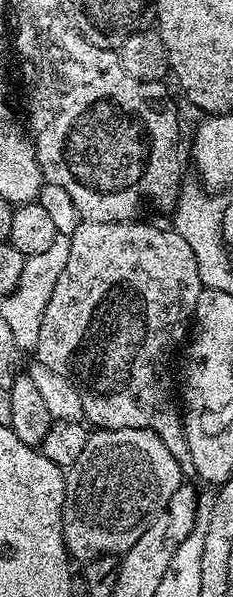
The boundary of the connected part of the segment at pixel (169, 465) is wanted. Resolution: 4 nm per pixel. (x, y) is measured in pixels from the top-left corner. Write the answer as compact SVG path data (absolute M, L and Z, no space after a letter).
M95 428L86 438L84 451L80 455L80 459L76 459L76 463L69 466L66 473L66 502L62 508L62 530L64 531L66 552L70 554L75 562L79 561L79 563L95 561L98 557L113 557L128 552L132 547L132 543L136 543L136 539L140 539L140 535L144 535L144 531L150 525L150 520L164 508L168 503L168 499L172 499L172 491L179 489L183 483L184 474L180 463L174 458L172 451L168 451L168 447L152 431L148 431L147 429Z

